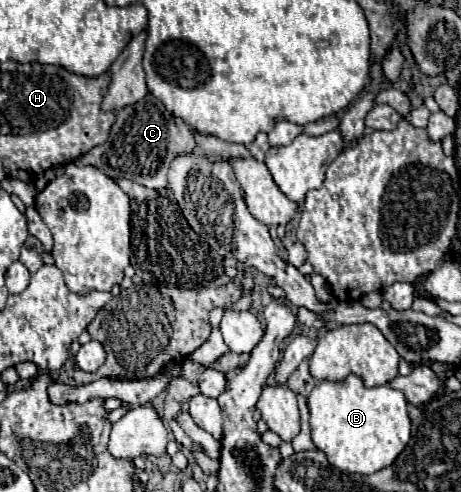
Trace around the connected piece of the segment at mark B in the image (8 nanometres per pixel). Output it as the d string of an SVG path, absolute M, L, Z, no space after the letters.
M348 375L338 383L320 381L308 397L312 441L336 469L372 475L392 465L410 441L412 423L406 407L408 401L402 391L388 385L366 387L360 375Z

